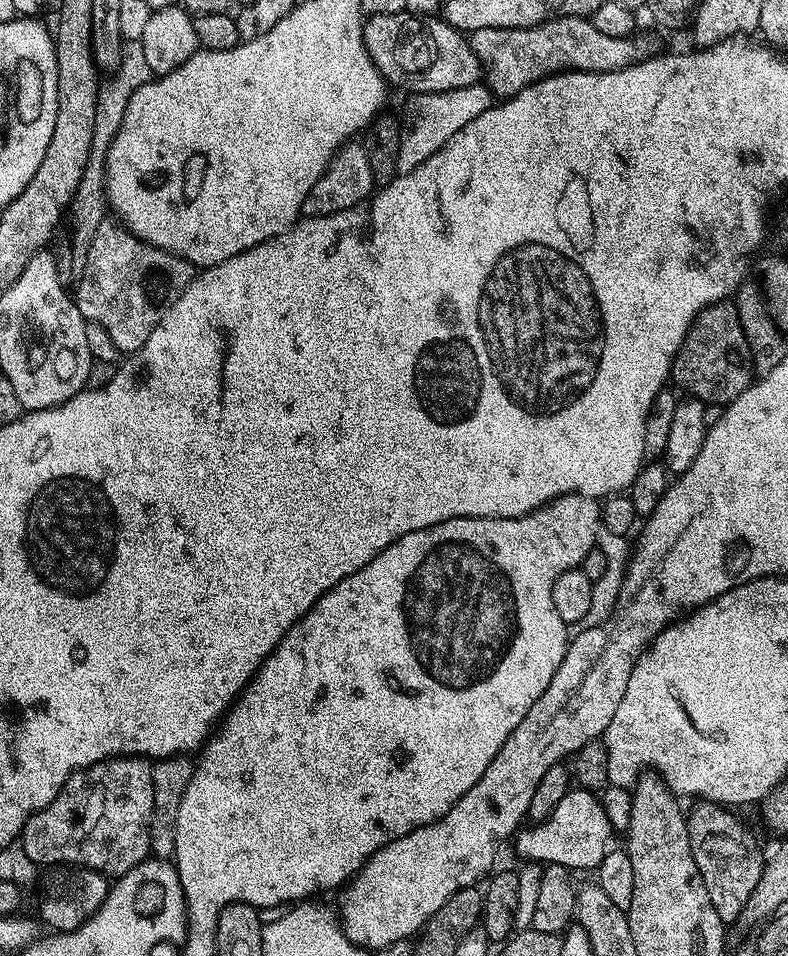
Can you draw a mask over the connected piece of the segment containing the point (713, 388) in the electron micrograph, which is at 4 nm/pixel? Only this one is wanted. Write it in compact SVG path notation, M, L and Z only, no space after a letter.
M721 302L700 311L682 346L676 351L670 380L673 385L677 384L675 387L681 393L684 391L691 399L701 400L706 406L727 406L754 383L752 364L752 348L740 321L740 312L735 303Z

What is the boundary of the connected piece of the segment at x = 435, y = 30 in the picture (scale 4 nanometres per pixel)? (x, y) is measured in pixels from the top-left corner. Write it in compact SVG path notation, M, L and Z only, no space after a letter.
M409 11L394 13L393 16L369 15L364 22L364 45L385 81L392 86L397 84L408 92L449 92L474 86L482 80L482 65L478 54L474 54L471 39L446 23L443 18L421 18Z

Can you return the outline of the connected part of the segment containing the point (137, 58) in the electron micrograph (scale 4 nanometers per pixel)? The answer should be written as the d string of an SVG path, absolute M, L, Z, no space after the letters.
M139 41L125 43L121 51L120 65L112 78L114 80L109 86L107 83L107 86L99 96L99 112L95 114L95 143L91 146L91 159L88 160L88 171L84 174L82 182L79 183L78 190L75 192L70 205L71 215L74 214L72 246L74 248L74 260L78 266L86 263L89 246L93 242L94 234L97 233L98 226L101 225L101 222L105 220L108 214L105 186L108 146L117 136L118 130L121 129L121 124L125 118L126 106L129 105L130 98L153 78L154 73L150 70L150 66L147 65L146 54L143 53Z

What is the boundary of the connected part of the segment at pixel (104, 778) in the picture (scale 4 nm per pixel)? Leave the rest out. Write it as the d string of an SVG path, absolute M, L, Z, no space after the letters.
M118 756L73 772L54 802L25 822L18 844L37 866L79 866L119 878L149 859L153 810L152 764L139 756Z

